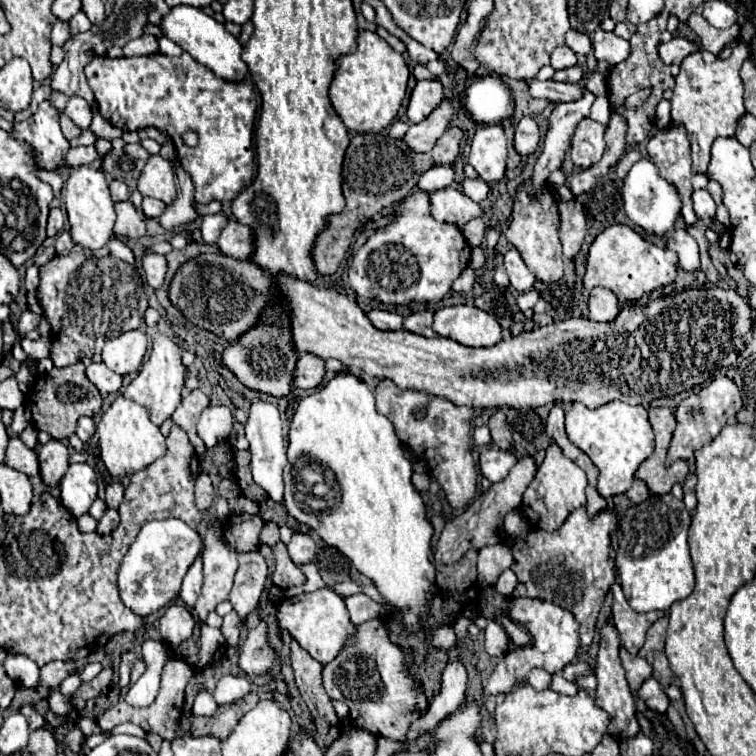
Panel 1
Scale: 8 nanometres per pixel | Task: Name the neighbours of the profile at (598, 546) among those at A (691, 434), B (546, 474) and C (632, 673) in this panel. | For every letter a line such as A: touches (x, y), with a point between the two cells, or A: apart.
A: apart
B: touches (561, 524)
C: apart

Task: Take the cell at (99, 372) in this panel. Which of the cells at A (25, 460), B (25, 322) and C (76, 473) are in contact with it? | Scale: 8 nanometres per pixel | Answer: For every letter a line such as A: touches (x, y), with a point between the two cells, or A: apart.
A: apart
B: apart
C: apart

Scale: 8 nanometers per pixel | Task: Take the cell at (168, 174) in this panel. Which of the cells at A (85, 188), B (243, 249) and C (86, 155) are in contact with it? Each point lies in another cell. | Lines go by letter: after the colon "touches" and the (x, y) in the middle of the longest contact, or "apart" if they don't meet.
A: apart
B: apart
C: apart

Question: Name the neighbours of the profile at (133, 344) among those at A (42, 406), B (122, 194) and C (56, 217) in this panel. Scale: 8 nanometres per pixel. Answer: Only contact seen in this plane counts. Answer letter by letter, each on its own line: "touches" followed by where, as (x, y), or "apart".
A: apart
B: apart
C: apart

